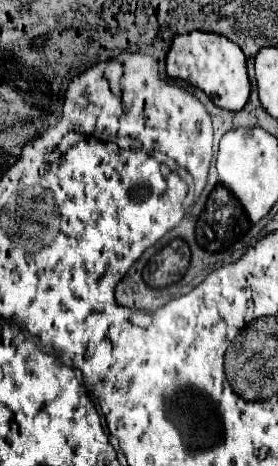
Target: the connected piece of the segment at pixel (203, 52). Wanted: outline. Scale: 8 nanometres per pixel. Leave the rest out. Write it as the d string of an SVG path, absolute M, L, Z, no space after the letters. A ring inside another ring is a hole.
M193 31L187 35L177 35L167 55L167 73L173 79L185 79L205 91L211 101L227 111L241 111L249 99L251 83L247 75L247 61L239 45L233 45L223 35Z

